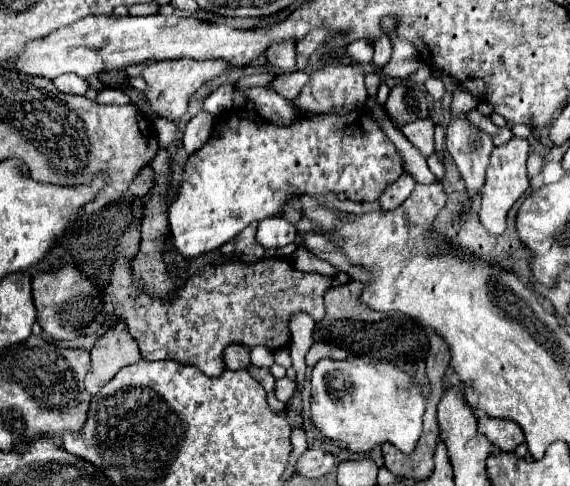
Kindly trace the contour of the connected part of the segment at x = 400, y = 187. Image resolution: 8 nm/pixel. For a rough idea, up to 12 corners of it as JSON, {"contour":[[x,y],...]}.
{"contour":[[404,172],[380,194],[384,210],[400,206],[414,190],[416,180]]}

